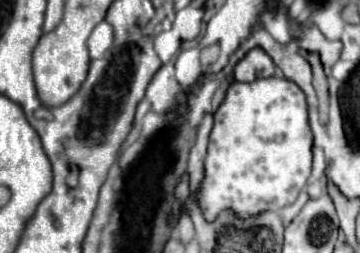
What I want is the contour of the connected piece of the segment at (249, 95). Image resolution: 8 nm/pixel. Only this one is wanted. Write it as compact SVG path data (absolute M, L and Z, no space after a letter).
M276 76L258 78L250 84L232 82L224 102L214 112L214 128L204 160L204 180L196 194L206 222L214 222L222 210L230 210L238 214L238 218L254 218L254 214L262 214L262 210L276 212L292 204L312 172L312 142L306 96L294 82Z

